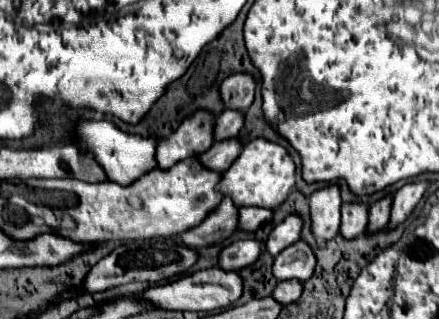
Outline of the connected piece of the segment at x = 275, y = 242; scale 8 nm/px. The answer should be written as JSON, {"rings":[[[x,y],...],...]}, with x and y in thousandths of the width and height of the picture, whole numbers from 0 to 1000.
{"rings":[[[663,668],[649,680],[645,699],[636,699],[613,749],[608,749],[608,787],[617,799],[631,799],[640,793],[649,774],[667,768],[677,749],[686,749],[686,718],[690,718],[690,687],[681,668]]]}

